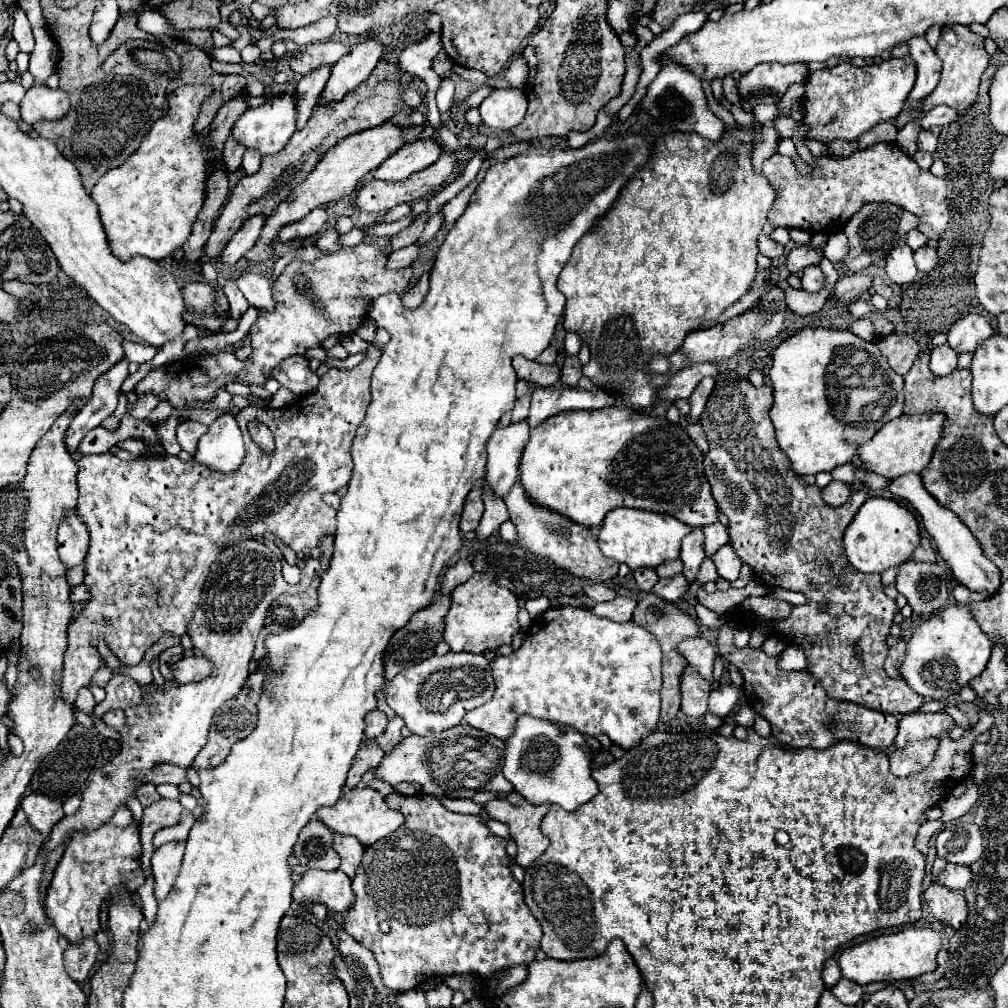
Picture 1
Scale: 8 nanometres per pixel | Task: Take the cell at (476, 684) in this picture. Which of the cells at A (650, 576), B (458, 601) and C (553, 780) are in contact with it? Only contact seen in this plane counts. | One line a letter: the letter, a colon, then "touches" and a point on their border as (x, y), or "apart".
A: apart
B: touches (466, 651)
C: apart

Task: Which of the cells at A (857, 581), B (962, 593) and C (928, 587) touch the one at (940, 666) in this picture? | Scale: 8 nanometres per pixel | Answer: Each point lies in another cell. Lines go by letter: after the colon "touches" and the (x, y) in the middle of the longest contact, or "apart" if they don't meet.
A: touches (913, 688)
B: touches (960, 602)
C: touches (936, 612)

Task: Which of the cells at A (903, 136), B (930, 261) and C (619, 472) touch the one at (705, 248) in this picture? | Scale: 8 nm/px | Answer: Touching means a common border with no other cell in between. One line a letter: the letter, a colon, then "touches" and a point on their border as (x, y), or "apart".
A: apart
B: apart
C: touches (632, 409)

